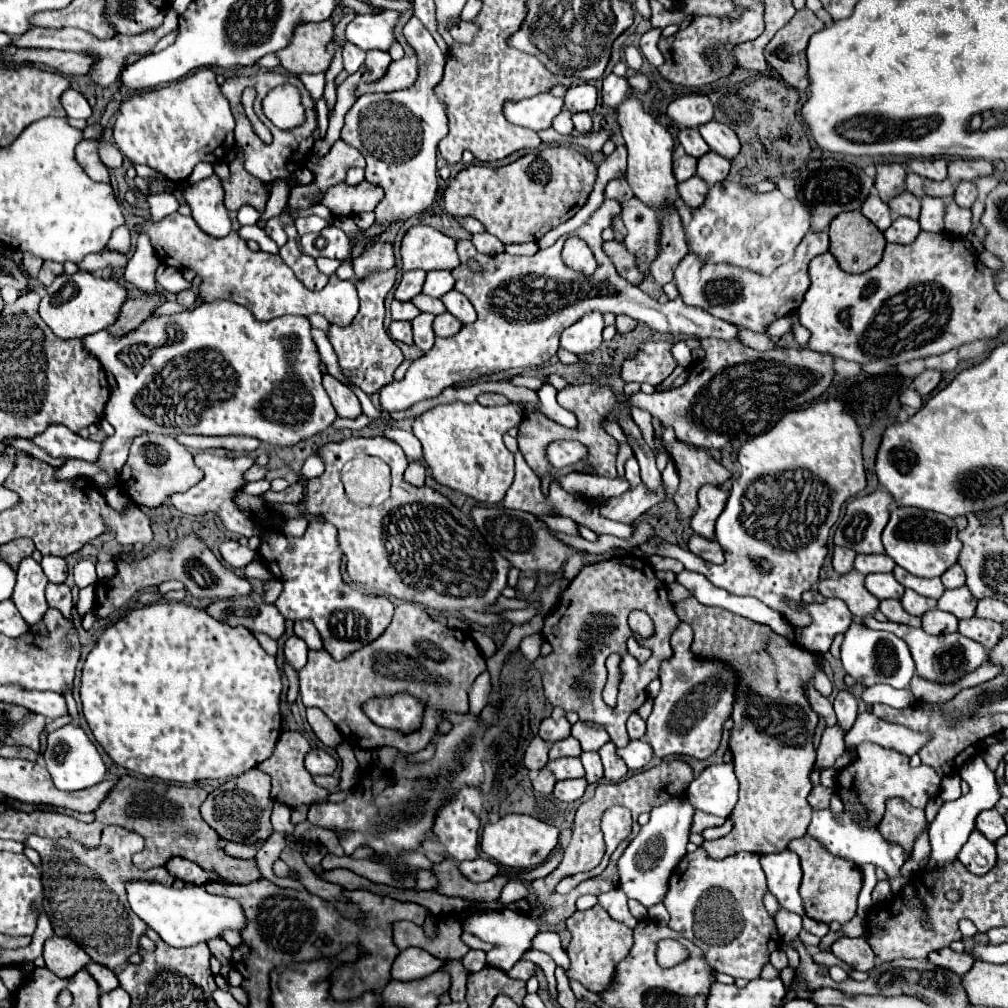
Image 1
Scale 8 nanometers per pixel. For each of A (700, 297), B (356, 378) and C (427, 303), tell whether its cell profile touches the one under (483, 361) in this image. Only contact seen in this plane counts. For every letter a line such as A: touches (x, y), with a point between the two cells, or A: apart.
A: touches (706, 311)
B: touches (384, 386)
C: apart

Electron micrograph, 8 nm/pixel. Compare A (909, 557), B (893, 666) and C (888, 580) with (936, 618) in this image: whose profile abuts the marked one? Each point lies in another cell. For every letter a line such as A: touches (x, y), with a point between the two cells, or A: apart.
A: apart
B: apart
C: apart

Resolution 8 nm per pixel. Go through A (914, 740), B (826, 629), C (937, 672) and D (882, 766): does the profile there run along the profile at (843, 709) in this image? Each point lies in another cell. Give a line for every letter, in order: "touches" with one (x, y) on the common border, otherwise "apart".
A: touches (853, 724)
B: apart
C: apart
D: apart

